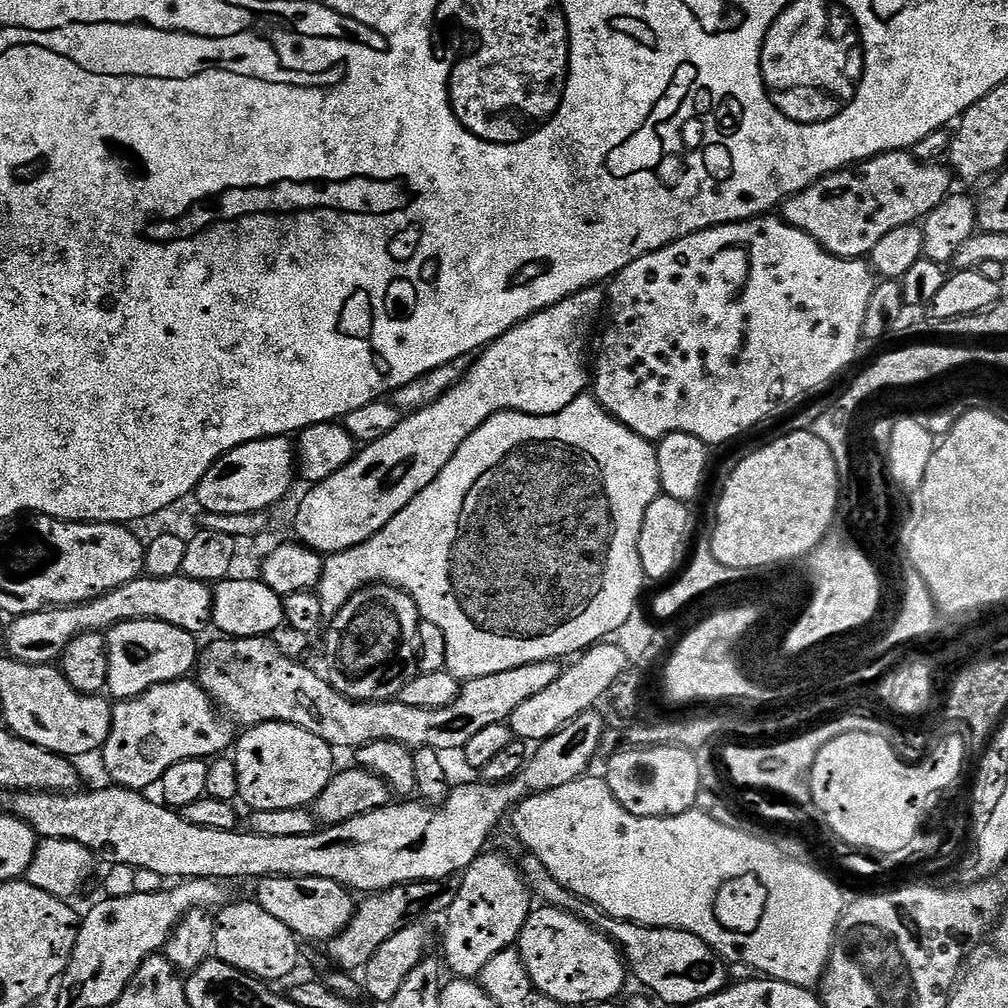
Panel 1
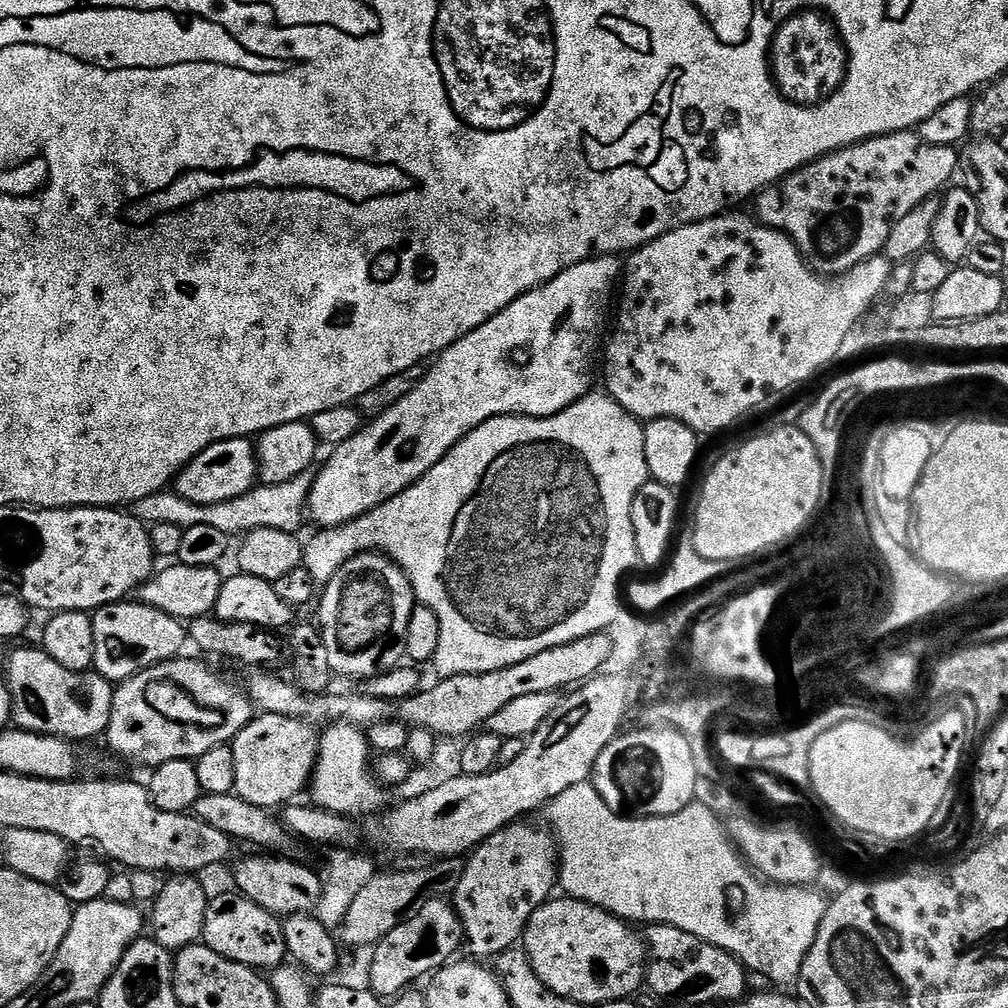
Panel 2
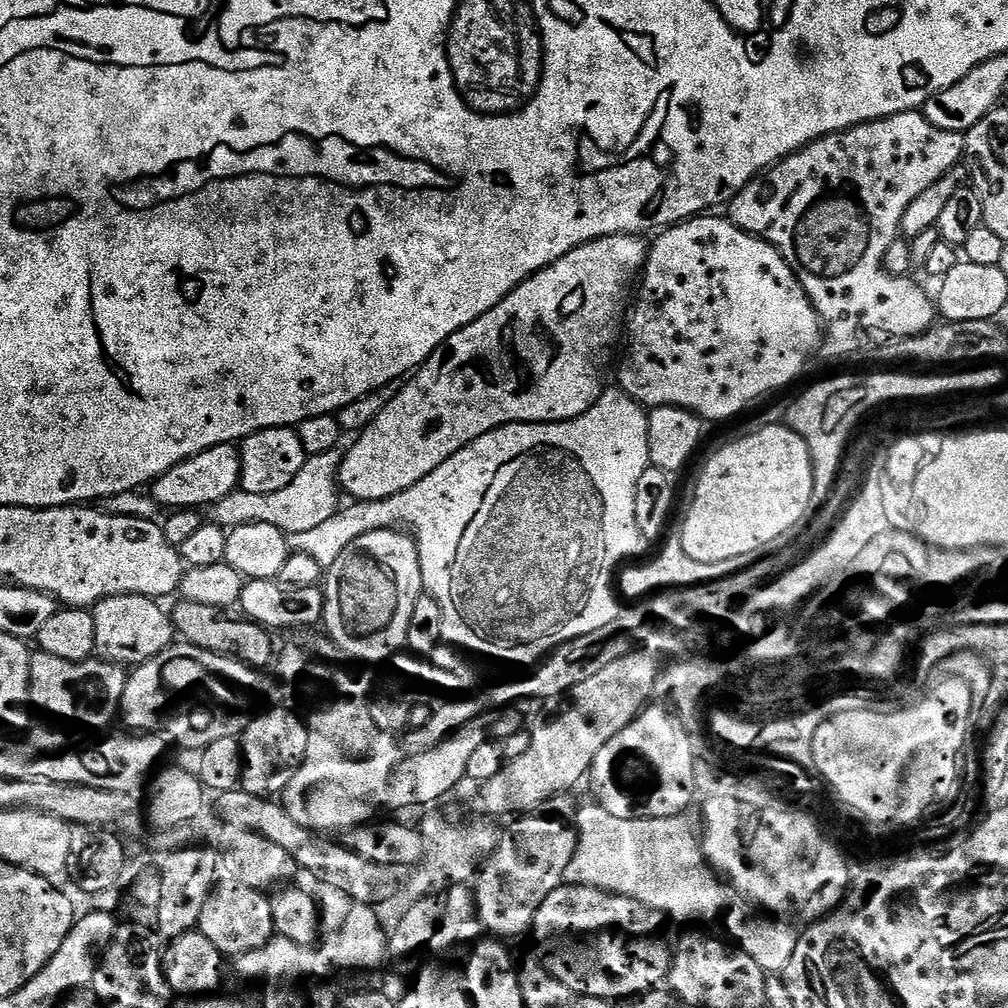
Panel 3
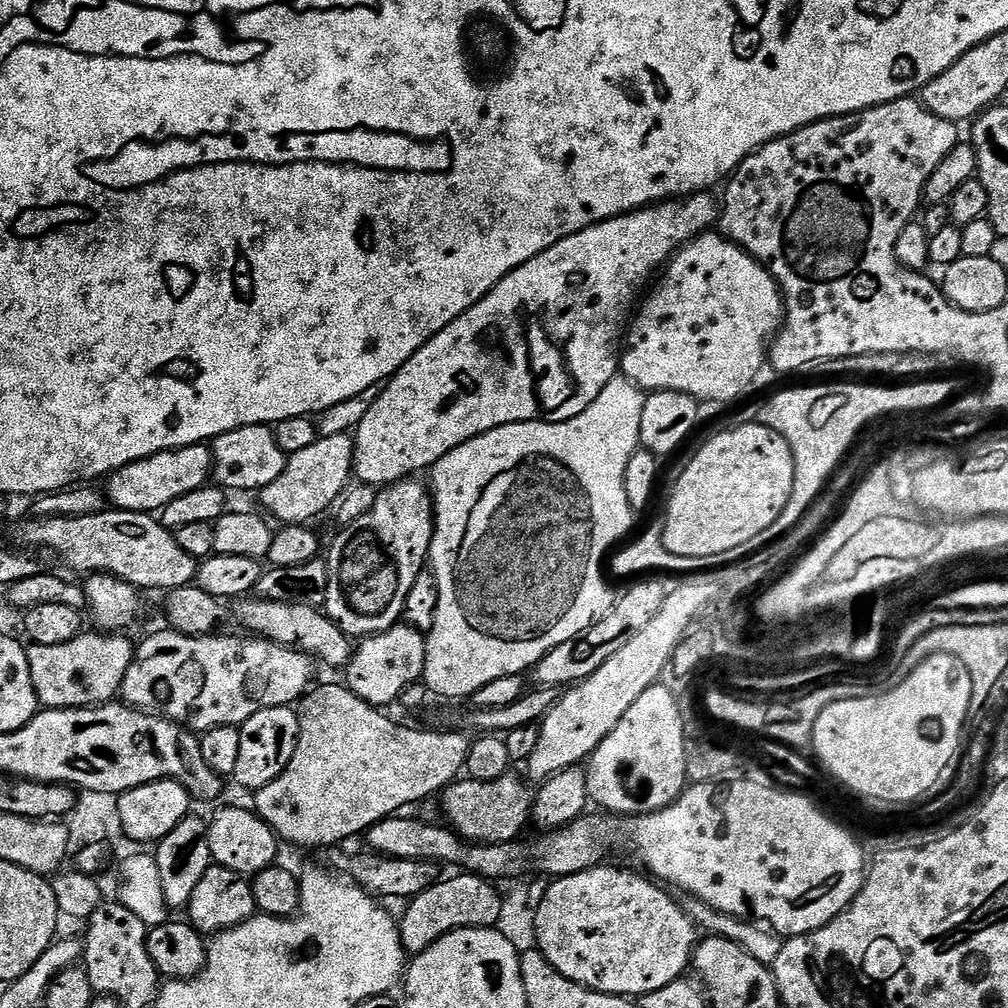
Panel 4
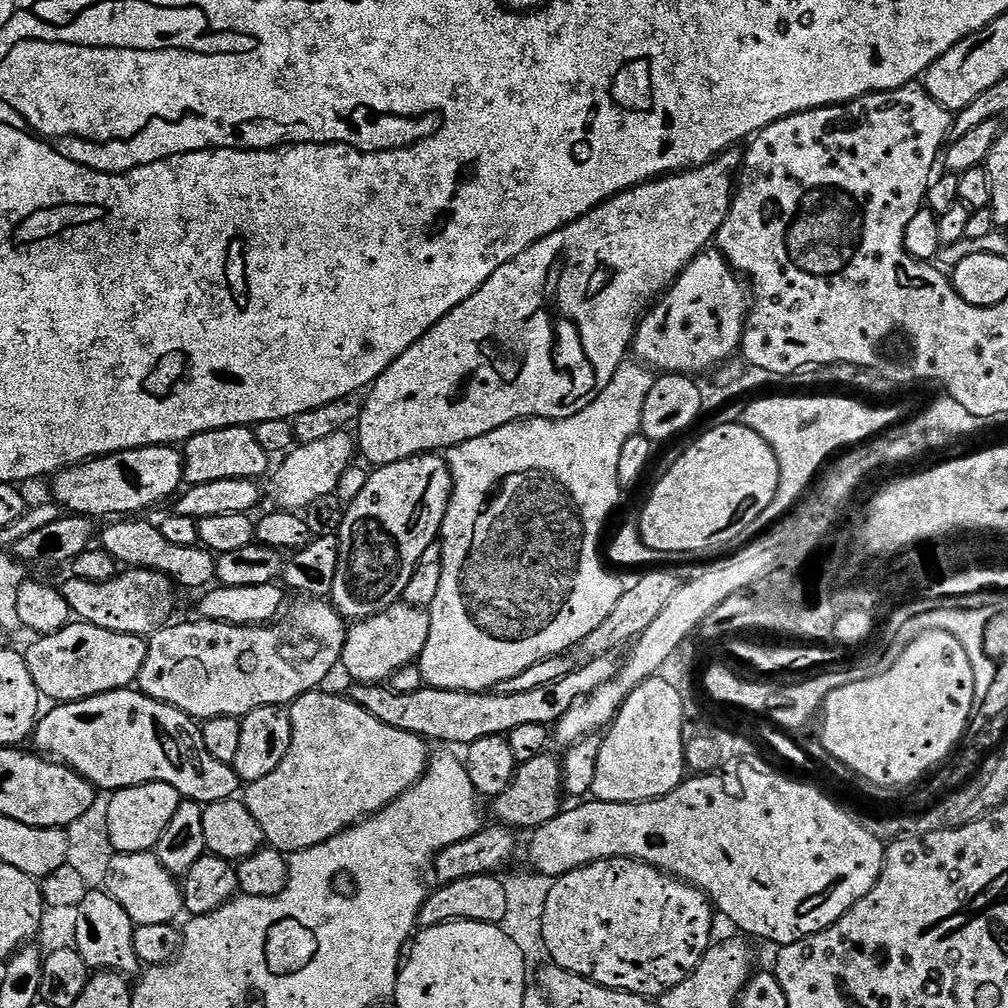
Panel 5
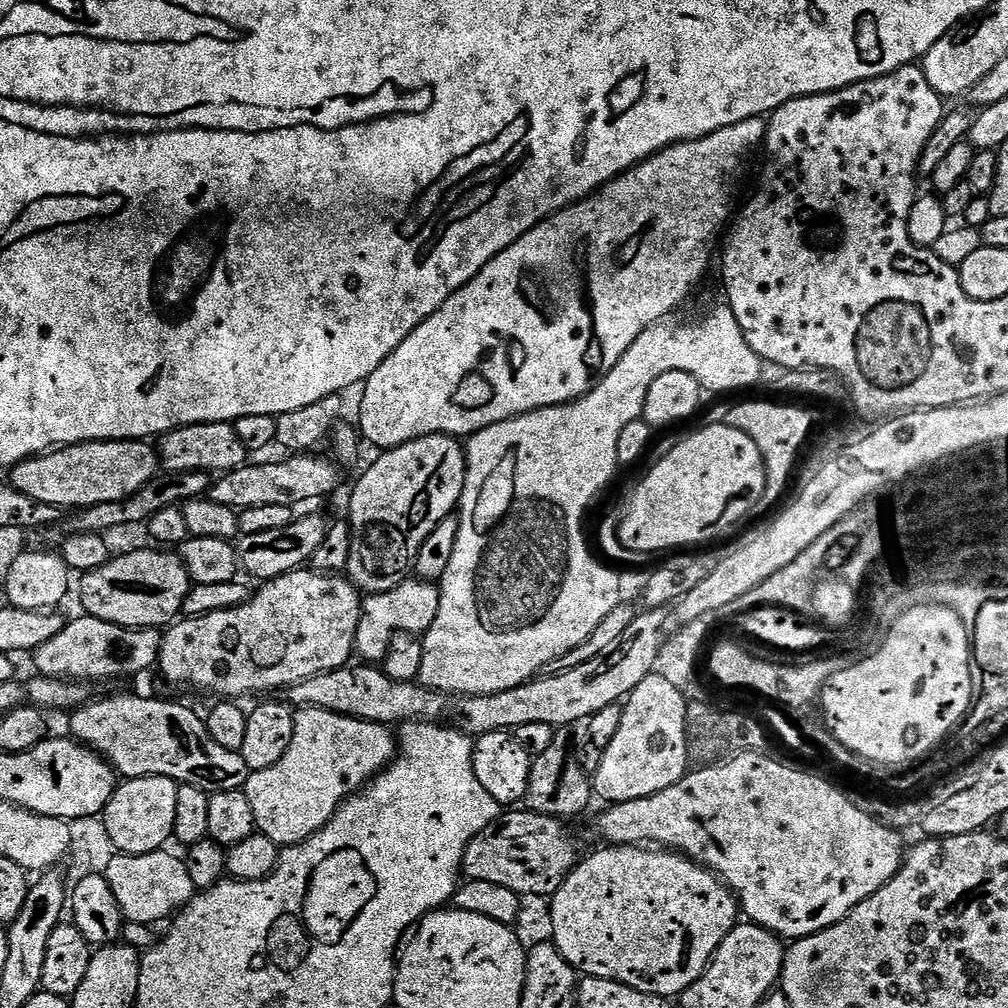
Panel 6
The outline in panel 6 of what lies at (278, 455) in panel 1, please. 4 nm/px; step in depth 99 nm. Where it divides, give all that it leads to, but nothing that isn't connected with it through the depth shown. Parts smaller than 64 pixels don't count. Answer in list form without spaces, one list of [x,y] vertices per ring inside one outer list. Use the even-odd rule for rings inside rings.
[[[144,440],[69,444],[14,465],[10,470],[10,482],[22,494],[65,510],[83,510],[102,502],[118,502],[138,494],[142,486],[158,475],[158,452],[148,444],[151,443]]]

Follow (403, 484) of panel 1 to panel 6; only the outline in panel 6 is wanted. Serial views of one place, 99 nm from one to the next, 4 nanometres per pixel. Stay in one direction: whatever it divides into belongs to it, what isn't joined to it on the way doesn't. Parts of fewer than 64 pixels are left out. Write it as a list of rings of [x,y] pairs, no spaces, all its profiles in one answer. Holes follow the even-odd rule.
[[[755,116],[746,122],[738,122],[734,126],[726,126],[709,136],[703,136],[697,140],[687,140],[681,144],[671,144],[660,152],[646,158],[641,164],[635,164],[630,170],[626,170],[621,176],[616,176],[605,184],[598,192],[592,193],[577,204],[572,204],[560,212],[554,213],[549,220],[543,220],[534,230],[522,234],[518,242],[506,246],[502,254],[490,258],[486,266],[466,286],[462,286],[430,318],[426,318],[414,329],[370,374],[370,378],[364,381],[362,391],[364,397],[360,400],[360,420],[358,419],[358,431],[365,441],[368,440],[376,447],[376,450],[397,448],[406,442],[414,442],[414,438],[426,438],[430,434],[442,434],[443,436],[455,436],[467,438],[475,432],[486,430],[486,426],[494,426],[498,422],[506,422],[515,416],[521,416],[527,412],[533,412],[539,408],[549,408],[559,404],[569,404],[571,400],[577,400],[587,394],[596,381],[604,375],[630,350],[634,338],[642,334],[655,324],[667,321],[671,312],[676,312],[688,300],[688,295],[699,286],[712,264],[712,251],[717,251],[726,229],[734,216],[732,203],[736,200],[736,187],[740,184],[740,175],[744,172],[744,163],[748,155],[755,148],[759,149],[766,139],[766,124],[761,117]]]

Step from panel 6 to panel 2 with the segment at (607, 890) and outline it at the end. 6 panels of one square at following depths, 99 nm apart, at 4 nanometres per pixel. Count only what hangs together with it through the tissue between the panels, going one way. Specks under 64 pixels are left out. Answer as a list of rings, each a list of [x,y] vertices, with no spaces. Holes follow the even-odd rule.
[[[563,898],[549,899],[528,920],[528,926],[522,937],[522,947],[528,953],[534,974],[548,987],[549,992],[562,998],[572,1000],[577,1006],[596,1004],[603,1006],[606,1002],[627,1000],[635,997],[640,984],[646,980],[646,940],[635,932],[633,925],[627,920],[614,916],[604,908],[596,908],[584,900]]]

